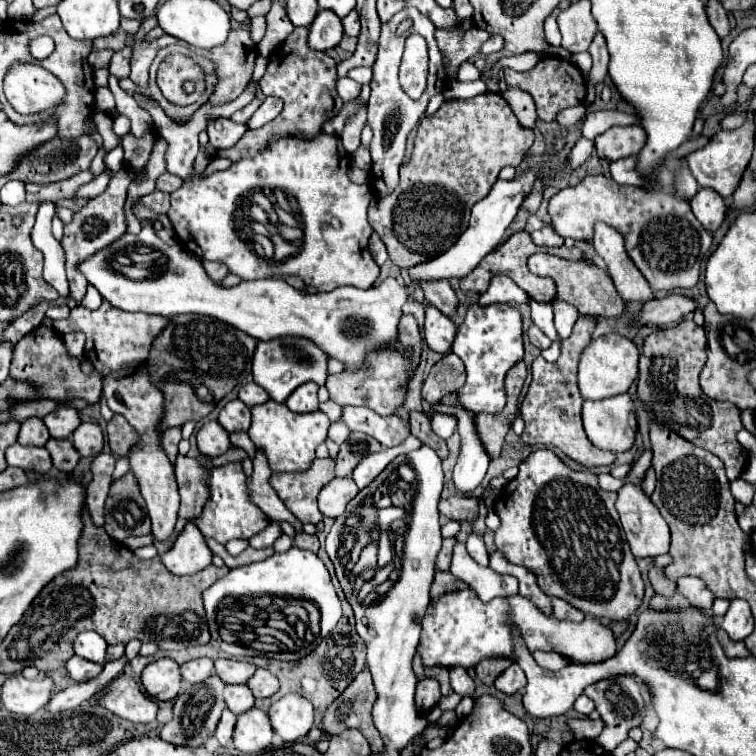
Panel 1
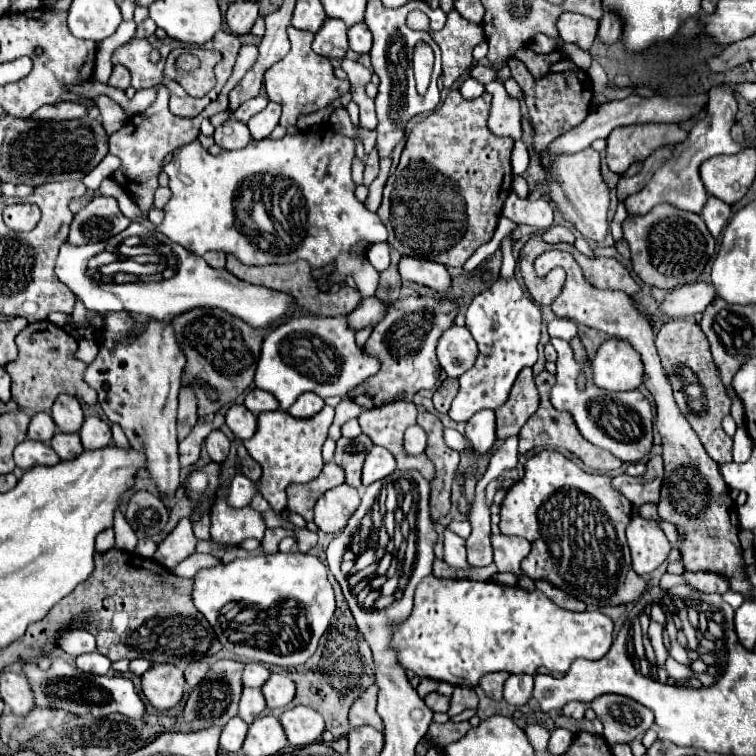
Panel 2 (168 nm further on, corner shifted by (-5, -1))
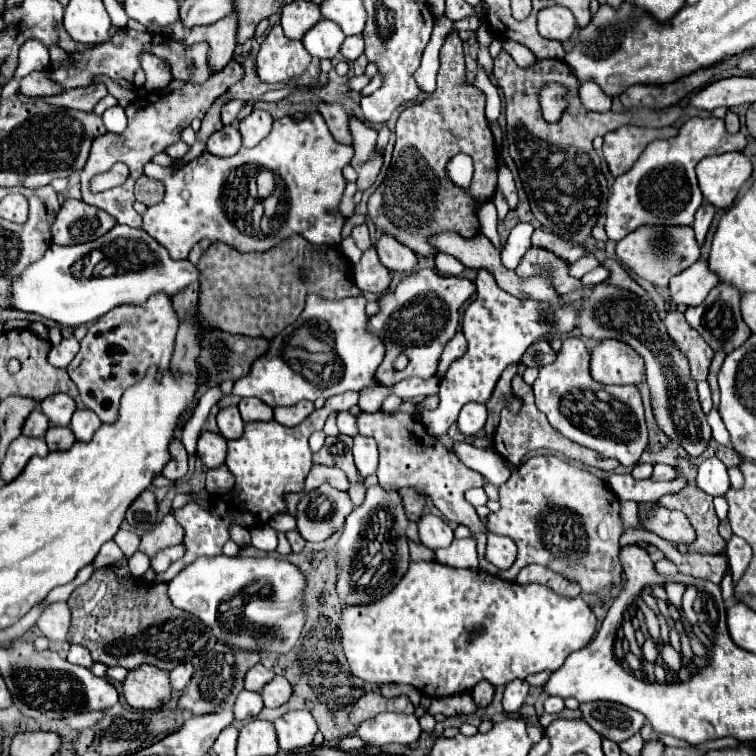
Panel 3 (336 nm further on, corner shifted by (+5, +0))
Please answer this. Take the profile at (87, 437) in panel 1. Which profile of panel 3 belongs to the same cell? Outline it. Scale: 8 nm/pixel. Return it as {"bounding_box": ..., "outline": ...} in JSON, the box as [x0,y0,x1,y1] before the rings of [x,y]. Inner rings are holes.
{"bounding_box":[69,409,101,441],"outline":[[[81,409],[81,411],[73,413],[73,419],[71,419],[69,427],[75,433],[77,441],[91,441],[95,431],[101,427],[101,421],[93,411]]]}

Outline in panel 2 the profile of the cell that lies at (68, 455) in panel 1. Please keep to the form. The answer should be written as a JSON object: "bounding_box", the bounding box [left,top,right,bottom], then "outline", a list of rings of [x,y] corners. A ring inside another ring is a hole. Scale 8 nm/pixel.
{"bounding_box":[49,434,83,460],"outline":[[[55,434],[49,442],[53,446],[53,450],[59,454],[61,460],[73,460],[75,456],[79,456],[83,452],[83,446],[81,446],[81,440],[79,440],[79,434]]]}

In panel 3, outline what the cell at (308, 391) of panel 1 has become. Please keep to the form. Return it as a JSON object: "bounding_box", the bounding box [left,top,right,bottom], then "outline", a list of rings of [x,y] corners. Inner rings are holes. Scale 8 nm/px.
{"bounding_box":[275,401,313,427],"outline":[[[299,401],[293,407],[277,407],[275,409],[275,419],[285,425],[285,427],[295,427],[297,423],[301,423],[311,411],[313,411],[313,403],[311,401]]]}

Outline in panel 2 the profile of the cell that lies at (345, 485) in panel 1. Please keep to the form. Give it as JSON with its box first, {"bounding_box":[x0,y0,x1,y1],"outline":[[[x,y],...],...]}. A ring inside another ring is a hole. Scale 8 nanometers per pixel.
{"bounding_box":[315,484,361,534],"outline":[[[341,484],[337,488],[327,490],[315,504],[315,524],[321,532],[335,534],[347,526],[351,514],[359,508],[361,494],[359,490]]]}

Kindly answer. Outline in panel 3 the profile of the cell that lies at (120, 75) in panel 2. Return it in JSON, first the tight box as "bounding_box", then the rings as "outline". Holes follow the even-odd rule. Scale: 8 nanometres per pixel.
{"bounding_box":[45,83,107,111],"outline":[[[95,83],[95,85],[89,85],[89,87],[71,89],[71,91],[53,95],[53,97],[45,97],[45,103],[51,103],[51,105],[63,107],[63,109],[93,111],[97,101],[103,99],[105,95],[107,95],[107,87],[103,83]]]}

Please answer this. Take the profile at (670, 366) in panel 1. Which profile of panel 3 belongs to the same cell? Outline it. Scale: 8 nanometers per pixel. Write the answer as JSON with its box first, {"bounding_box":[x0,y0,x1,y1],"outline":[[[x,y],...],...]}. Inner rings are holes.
{"bounding_box":[663,311,713,383],"outline":[[[669,311],[667,317],[663,319],[663,323],[665,323],[667,333],[673,339],[675,347],[687,357],[689,369],[691,369],[691,379],[695,383],[705,381],[711,359],[713,359],[713,349],[709,349],[709,345],[705,345],[705,339],[695,329],[689,327],[683,313]]]}

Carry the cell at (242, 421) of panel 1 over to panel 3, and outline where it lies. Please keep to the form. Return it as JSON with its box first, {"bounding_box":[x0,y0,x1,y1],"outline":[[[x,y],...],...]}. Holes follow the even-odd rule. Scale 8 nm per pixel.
{"bounding_box":[217,407,245,439],"outline":[[[237,407],[221,409],[217,415],[217,425],[225,439],[239,439],[245,429],[245,421],[241,419],[241,413]]]}

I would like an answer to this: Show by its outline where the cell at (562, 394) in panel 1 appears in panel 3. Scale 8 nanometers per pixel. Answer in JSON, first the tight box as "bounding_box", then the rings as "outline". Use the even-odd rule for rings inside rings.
{"bounding_box":[493,375,619,471],"outline":[[[515,375],[515,377],[513,377],[513,391],[523,399],[523,409],[521,409],[519,415],[511,415],[509,411],[503,411],[503,413],[501,413],[501,423],[499,423],[499,427],[497,427],[495,435],[493,435],[493,447],[495,447],[495,451],[497,451],[503,459],[511,461],[513,465],[519,465],[521,459],[523,459],[523,455],[525,455],[529,449],[553,449],[553,451],[565,455],[567,459],[573,459],[573,461],[579,461],[579,463],[585,463],[585,465],[589,465],[589,467],[597,467],[597,469],[603,469],[603,471],[613,471],[613,469],[619,465],[615,459],[605,459],[605,457],[601,457],[597,451],[587,449],[587,447],[583,447],[583,445],[577,445],[577,443],[569,441],[567,437],[561,437],[561,433],[557,433],[557,429],[553,429],[553,427],[549,425],[547,417],[535,407],[533,389],[531,389],[531,385],[527,385],[527,383],[523,381],[521,375]]]}

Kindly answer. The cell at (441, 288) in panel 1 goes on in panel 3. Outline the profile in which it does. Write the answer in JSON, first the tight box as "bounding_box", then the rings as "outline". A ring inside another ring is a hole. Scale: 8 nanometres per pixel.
{"bounding_box":[377,235,417,273],"outline":[[[383,235],[379,241],[377,241],[377,253],[379,253],[379,259],[381,263],[389,269],[389,271],[405,271],[405,273],[413,273],[417,271],[417,255],[401,245],[399,241],[393,241],[393,237],[389,235]]]}

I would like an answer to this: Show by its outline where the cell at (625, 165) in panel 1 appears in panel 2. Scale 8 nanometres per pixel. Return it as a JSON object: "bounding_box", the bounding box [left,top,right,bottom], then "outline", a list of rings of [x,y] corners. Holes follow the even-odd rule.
{"bounding_box":[625,84,749,216],"outline":[[[725,84],[721,86],[715,86],[709,90],[709,104],[707,104],[707,116],[703,120],[699,120],[689,136],[681,142],[681,144],[675,144],[671,148],[673,156],[661,164],[661,168],[653,174],[653,178],[649,180],[649,184],[631,194],[627,200],[625,200],[625,208],[627,208],[627,214],[631,216],[643,216],[647,214],[653,206],[661,204],[661,202],[667,202],[679,210],[685,210],[685,212],[693,212],[693,214],[701,214],[705,202],[707,202],[707,190],[701,182],[701,176],[699,176],[699,166],[707,160],[707,158],[713,158],[713,156],[719,156],[719,154],[735,154],[743,148],[749,146],[749,142],[735,142],[729,134],[731,126],[735,124],[735,114],[737,114],[737,100],[735,100],[735,94],[727,88],[725,90]]]}

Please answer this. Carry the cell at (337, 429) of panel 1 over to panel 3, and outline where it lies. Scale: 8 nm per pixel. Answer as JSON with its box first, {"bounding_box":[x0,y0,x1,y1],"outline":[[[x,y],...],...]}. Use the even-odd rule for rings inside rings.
{"bounding_box":[337,411,357,435],"outline":[[[341,411],[337,415],[337,427],[339,433],[347,433],[347,435],[357,435],[357,423],[355,423],[355,415],[351,415],[349,411]]]}

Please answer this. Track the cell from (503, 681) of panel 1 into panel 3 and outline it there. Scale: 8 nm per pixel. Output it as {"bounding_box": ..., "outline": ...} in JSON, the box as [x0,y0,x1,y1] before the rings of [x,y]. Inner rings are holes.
{"bounding_box":[503,679,529,713],"outline":[[[513,679],[509,685],[505,685],[505,693],[503,693],[503,709],[507,713],[517,711],[529,691],[529,683],[525,679]]]}

